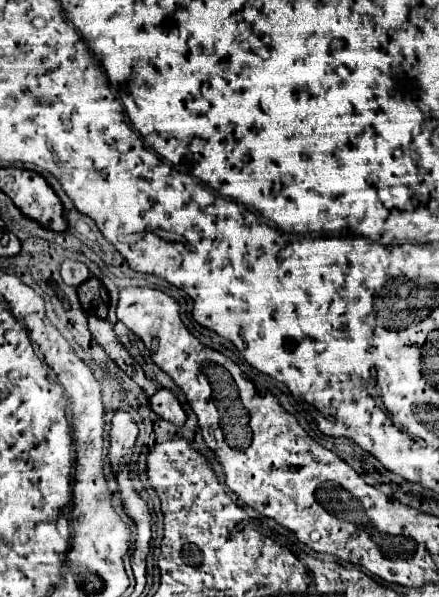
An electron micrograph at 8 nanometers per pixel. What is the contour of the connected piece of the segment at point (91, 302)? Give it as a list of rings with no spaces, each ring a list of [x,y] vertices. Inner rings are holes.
[[[89,279],[89,283],[83,283],[79,289],[79,301],[87,315],[95,315],[99,319],[107,319],[109,309],[109,295],[107,289],[99,279]]]

